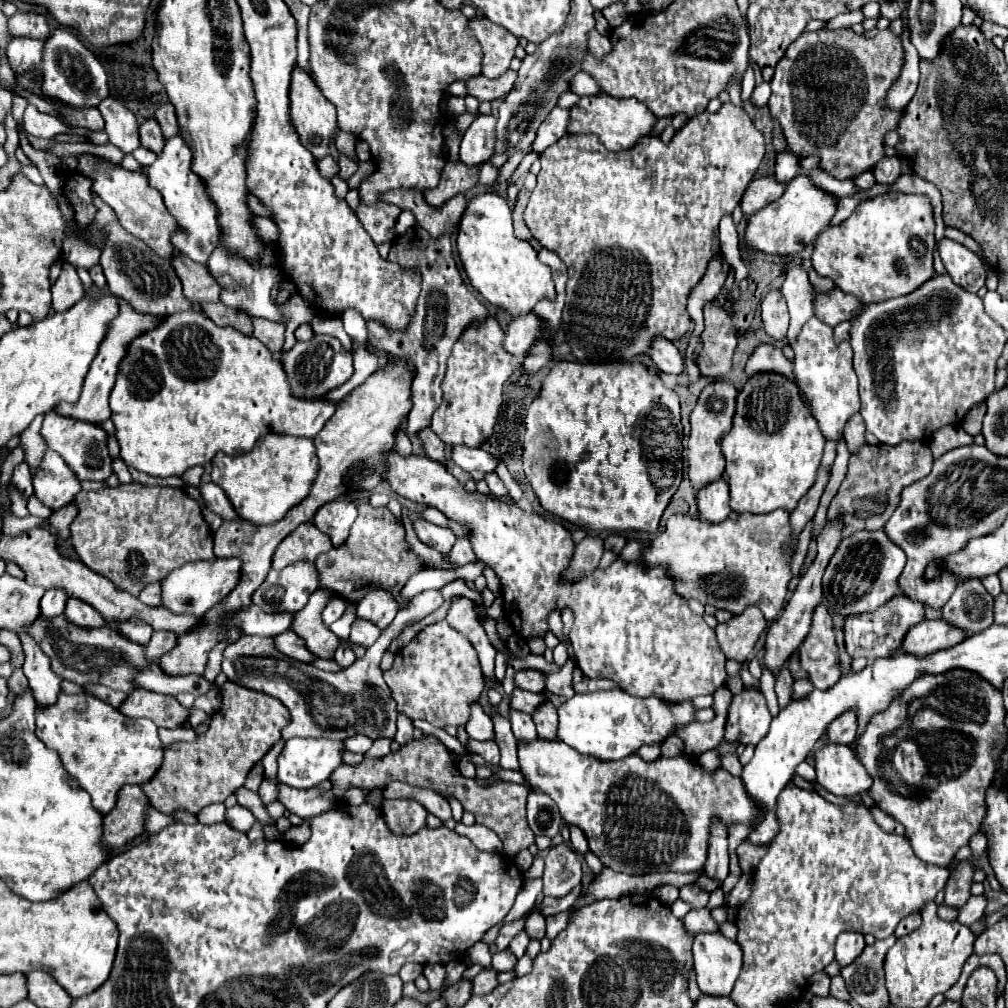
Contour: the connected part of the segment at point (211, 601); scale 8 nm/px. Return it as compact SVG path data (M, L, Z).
M216 558L216 560L202 560L190 562L162 580L162 606L178 614L192 614L202 616L220 600L224 600L240 582L242 576L242 560L240 558Z

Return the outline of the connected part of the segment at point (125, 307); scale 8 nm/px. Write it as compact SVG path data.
M126 300L118 302L118 316L110 322L112 326L108 328L108 336L104 336L104 344L98 348L98 356L94 358L94 362L90 364L90 370L86 374L86 380L84 380L84 390L82 390L82 396L78 400L78 404L74 404L74 408L70 408L70 404L62 404L62 408L58 408L60 414L64 416L70 416L70 418L76 418L76 420L82 420L82 422L104 422L110 418L112 410L108 406L108 396L114 388L114 380L116 380L116 374L118 374L118 366L122 362L122 358L126 356L128 352L128 346L130 346L130 340L142 336L144 332L150 332L154 330L162 320L164 316L150 316L150 314L140 314L136 312Z

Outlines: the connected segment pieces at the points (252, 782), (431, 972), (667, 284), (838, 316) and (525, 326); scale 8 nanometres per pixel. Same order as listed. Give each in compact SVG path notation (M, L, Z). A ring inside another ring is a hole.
M258 764L258 766L254 766L254 768L250 770L250 774L248 774L248 778L246 778L244 786L246 786L246 788L250 788L250 790L258 790L258 786L260 786L262 778L264 778L264 774L262 774L262 766Z
M425 965L423 967L423 975L428 979L430 990L439 990L446 978L446 969L444 965Z
M722 104L722 108L716 114L702 112L690 118L674 134L670 144L664 144L656 136L644 136L630 152L610 152L594 134L566 134L562 140L558 140L556 144L546 148L546 152L540 154L542 168L538 172L538 184L524 210L524 222L532 238L536 238L542 244L542 248L558 254L560 260L568 266L566 308L562 312L562 328L564 328L564 340L572 348L572 354L576 356L578 362L594 362L594 364L628 362L640 354L646 354L656 336L664 336L666 340L674 342L690 330L690 316L686 312L688 294L704 276L708 260L712 258L712 250L718 248L712 240L712 230L718 228L718 222L724 214L732 214L734 206L740 202L744 190L752 182L762 160L764 160L764 136L756 130L744 108L734 104Z
M834 288L834 292L830 292L830 296L822 296L816 294L814 300L814 308L816 308L816 316L826 322L828 326L836 326L844 320L852 320L862 312L862 302L856 296L844 294L842 290Z
M524 314L516 316L504 330L502 346L508 354L512 354L516 360L522 360L526 352L530 350L530 344L534 344L534 336L538 336L538 316Z

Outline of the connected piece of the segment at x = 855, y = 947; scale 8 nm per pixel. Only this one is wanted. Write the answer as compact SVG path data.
M842 932L836 940L836 960L840 966L848 966L850 962L854 962L862 950L864 950L866 942L864 936L860 932Z

